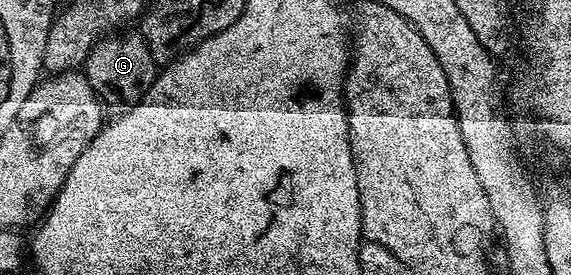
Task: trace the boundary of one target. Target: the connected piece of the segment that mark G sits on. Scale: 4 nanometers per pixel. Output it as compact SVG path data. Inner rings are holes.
M127 34L121 35L120 38L111 37L115 36L104 37L95 43L90 56L87 57L85 73L89 84L93 88L93 92L98 96L104 107L111 108L111 106L119 106L118 108L130 108L142 100L145 92L149 92L149 88L153 84L157 73L157 64L152 60L149 48L142 37L135 36L135 38L130 38Z

